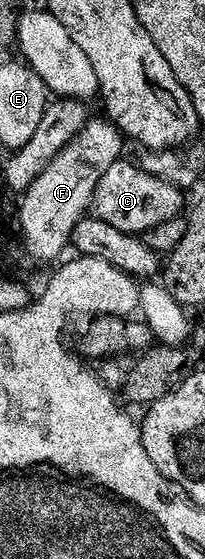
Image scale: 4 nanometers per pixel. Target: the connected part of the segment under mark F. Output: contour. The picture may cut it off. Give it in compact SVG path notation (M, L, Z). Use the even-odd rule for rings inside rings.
M90 120L86 128L71 140L69 147L65 147L61 155L57 155L57 159L53 159L53 163L27 188L26 193L22 194L23 206L19 209L19 229L23 232L23 245L27 248L28 255L35 261L56 260L55 262L58 262L60 260L58 257L72 244L77 223L81 223L92 208L95 188L106 178L109 167L124 160L125 138L122 130L115 125L114 121L102 120Z

